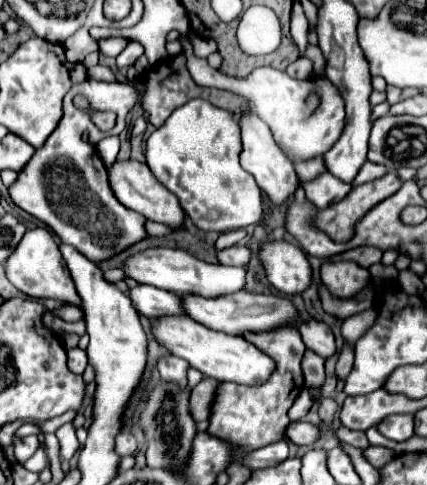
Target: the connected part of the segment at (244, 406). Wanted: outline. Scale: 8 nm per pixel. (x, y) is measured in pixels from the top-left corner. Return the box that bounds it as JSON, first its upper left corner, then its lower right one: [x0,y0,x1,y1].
[209,326,305,450]

